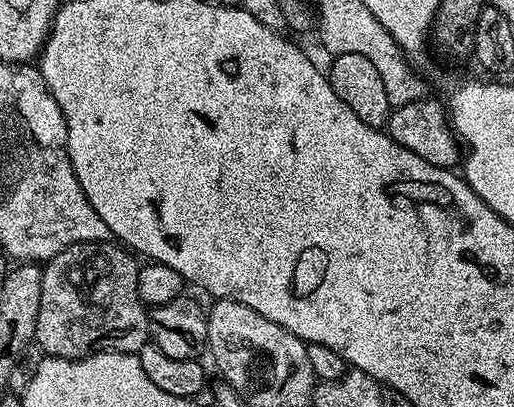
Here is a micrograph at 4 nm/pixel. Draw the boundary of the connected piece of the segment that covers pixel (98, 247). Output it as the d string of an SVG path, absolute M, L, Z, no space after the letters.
M81 242L66 246L56 256L52 256L45 265L42 266L42 283L40 284L40 316L36 316L36 332L34 342L41 348L43 355L51 358L69 358L77 360L88 358L91 354L137 354L143 350L150 342L150 319L148 308L140 300L140 292L136 288L136 276L140 262L137 257L125 245L108 242Z

